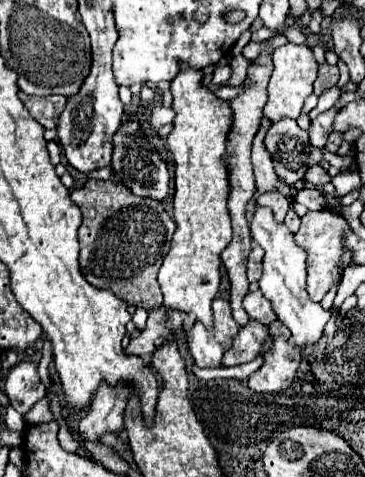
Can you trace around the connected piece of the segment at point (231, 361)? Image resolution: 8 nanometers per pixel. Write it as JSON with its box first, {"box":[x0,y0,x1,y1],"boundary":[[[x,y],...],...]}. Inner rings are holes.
{"box":[222,320,268,366],"boundary":[[[250,320],[248,326],[240,328],[238,336],[232,342],[232,348],[224,354],[224,362],[222,366],[238,366],[244,362],[250,362],[258,356],[260,352],[260,344],[268,338],[268,328]]]}

